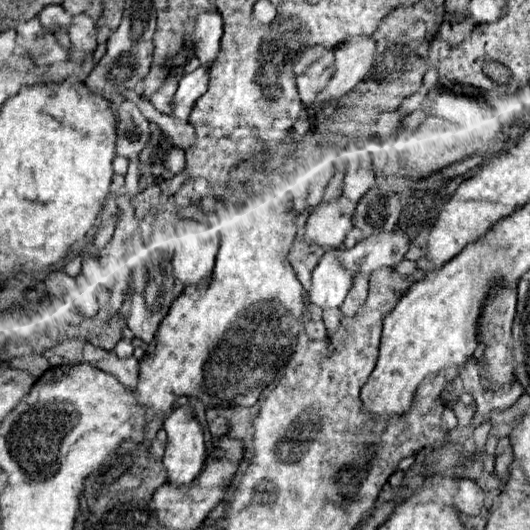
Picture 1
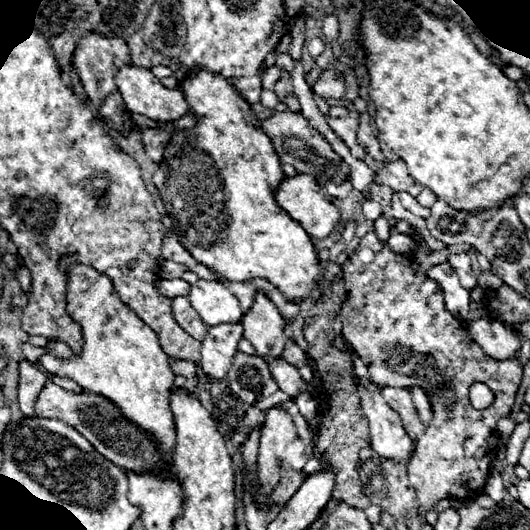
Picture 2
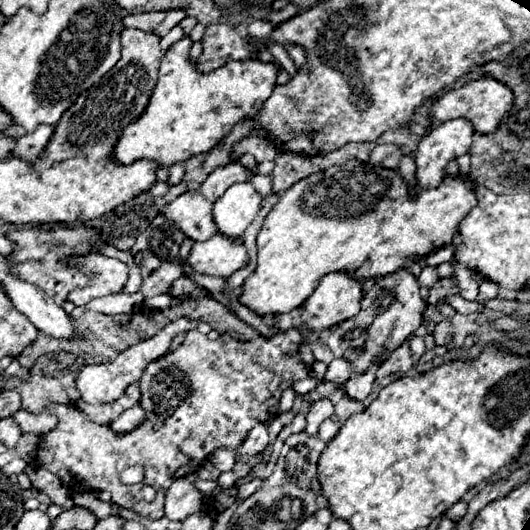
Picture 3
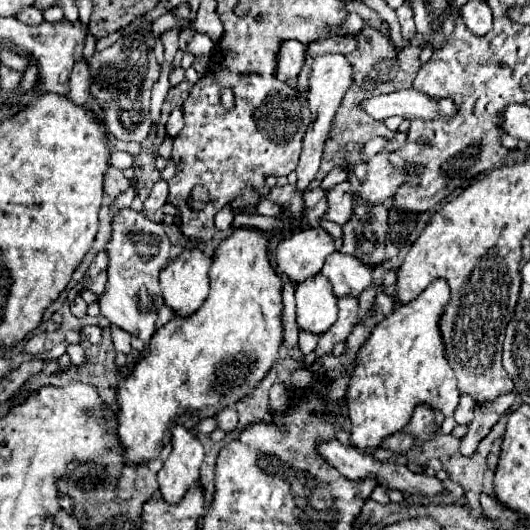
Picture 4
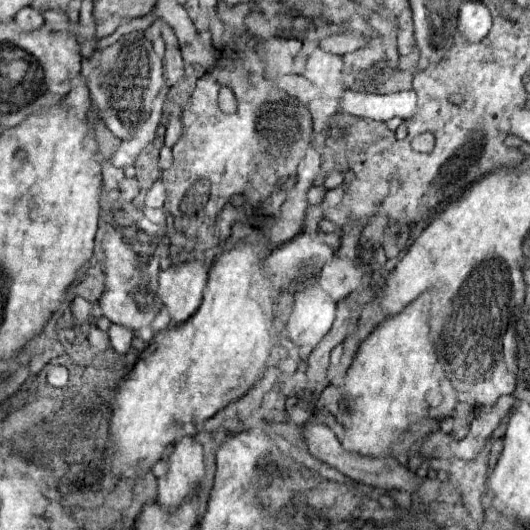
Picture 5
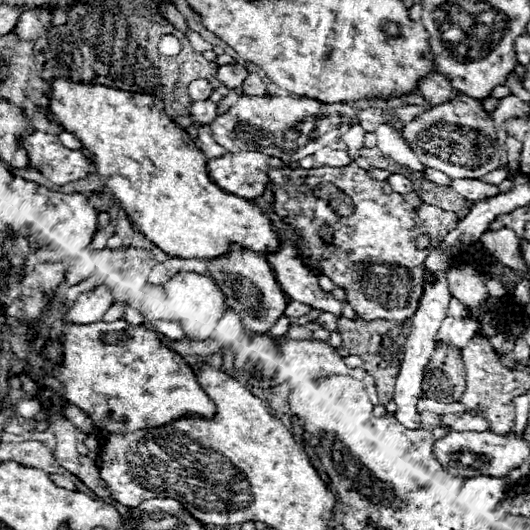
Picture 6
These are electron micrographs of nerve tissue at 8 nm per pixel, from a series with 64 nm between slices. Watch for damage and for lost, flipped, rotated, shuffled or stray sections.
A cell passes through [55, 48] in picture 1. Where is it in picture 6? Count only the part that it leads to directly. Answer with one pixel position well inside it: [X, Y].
[525, 48]

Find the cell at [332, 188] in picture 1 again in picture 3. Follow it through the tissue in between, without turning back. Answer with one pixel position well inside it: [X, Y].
[181, 287]

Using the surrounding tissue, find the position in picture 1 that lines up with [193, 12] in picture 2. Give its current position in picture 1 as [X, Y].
[89, 456]

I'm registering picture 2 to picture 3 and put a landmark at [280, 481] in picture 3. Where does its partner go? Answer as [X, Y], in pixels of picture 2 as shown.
[480, 243]

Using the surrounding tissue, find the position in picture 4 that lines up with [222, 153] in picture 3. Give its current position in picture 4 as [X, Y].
[362, 335]

